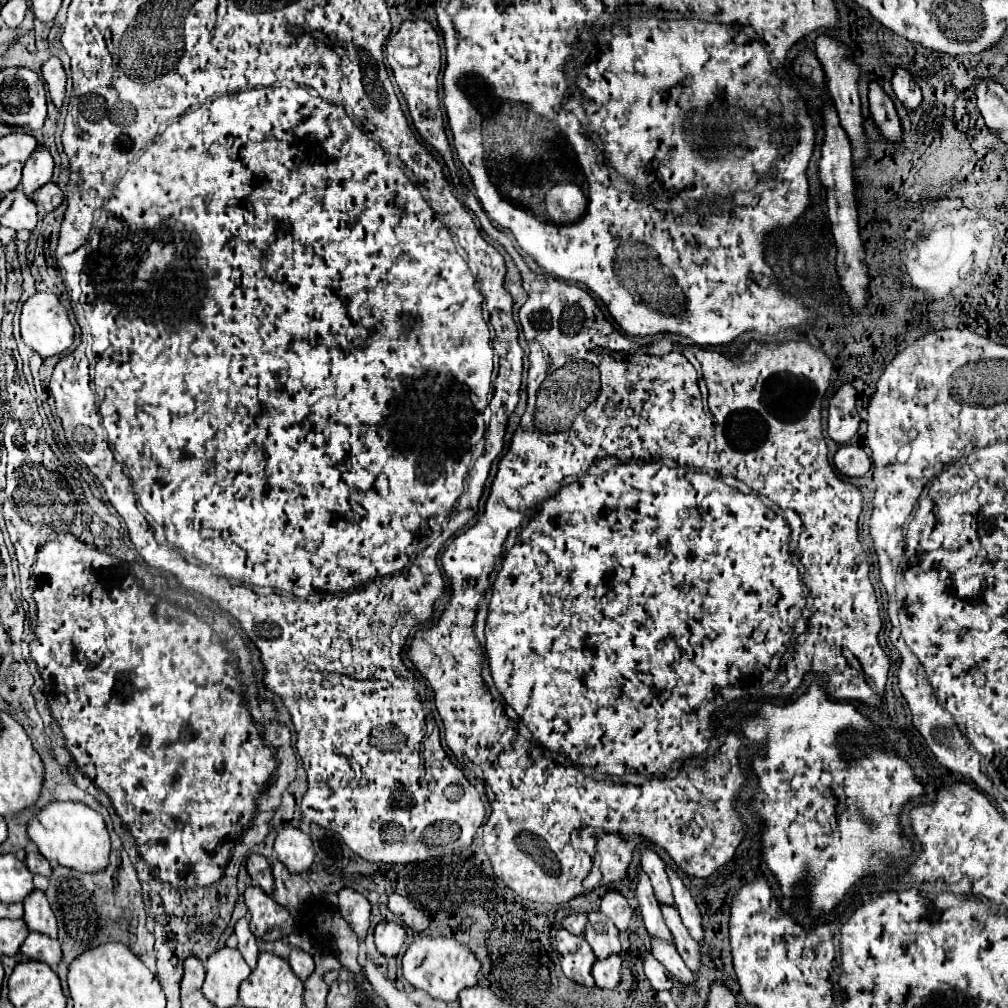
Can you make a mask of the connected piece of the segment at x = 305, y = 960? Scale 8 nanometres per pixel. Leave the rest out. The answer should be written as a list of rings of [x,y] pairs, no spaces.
[[[292,947],[290,955],[288,955],[288,963],[292,965],[294,973],[296,973],[300,979],[306,979],[306,977],[312,973],[312,969],[314,969],[314,959],[312,959],[312,955],[306,953],[306,951],[302,951],[302,949],[298,949],[298,947]]]

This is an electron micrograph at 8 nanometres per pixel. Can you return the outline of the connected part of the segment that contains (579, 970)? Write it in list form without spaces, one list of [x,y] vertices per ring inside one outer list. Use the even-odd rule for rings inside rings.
[[[560,929],[556,935],[556,949],[560,955],[564,975],[580,985],[594,987],[590,969],[596,961],[596,955],[592,953],[592,947],[586,943],[586,939],[582,935],[574,935],[566,929]]]

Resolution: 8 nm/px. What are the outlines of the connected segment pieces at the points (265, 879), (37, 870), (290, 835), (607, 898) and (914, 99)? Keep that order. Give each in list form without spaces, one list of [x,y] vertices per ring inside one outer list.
[[[250,855],[246,861],[246,869],[254,881],[254,885],[262,887],[266,893],[272,893],[274,889],[274,879],[272,879],[272,869],[266,857],[262,855]]]
[[[30,845],[30,847],[26,849],[26,865],[28,865],[28,869],[30,869],[32,875],[42,875],[42,877],[46,877],[46,879],[52,877],[52,867],[50,867],[50,863],[44,861],[44,857],[40,857],[40,853],[38,853],[38,849],[36,849],[34,845]]]
[[[280,827],[274,843],[274,855],[294,873],[306,871],[314,861],[314,845],[308,833],[298,827]]]
[[[608,891],[608,893],[602,897],[600,911],[602,911],[620,931],[624,931],[624,929],[628,927],[630,917],[632,917],[632,909],[630,909],[628,901],[626,901],[618,891]]]
[[[896,67],[896,73],[892,77],[892,89],[894,95],[898,97],[898,101],[912,113],[920,107],[922,103],[922,93],[920,87],[914,83],[914,79],[900,67]]]

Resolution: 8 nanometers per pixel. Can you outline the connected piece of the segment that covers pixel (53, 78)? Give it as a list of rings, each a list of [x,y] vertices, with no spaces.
[[[50,57],[46,63],[42,63],[42,77],[54,105],[60,109],[66,97],[66,73],[62,61],[58,57]]]

